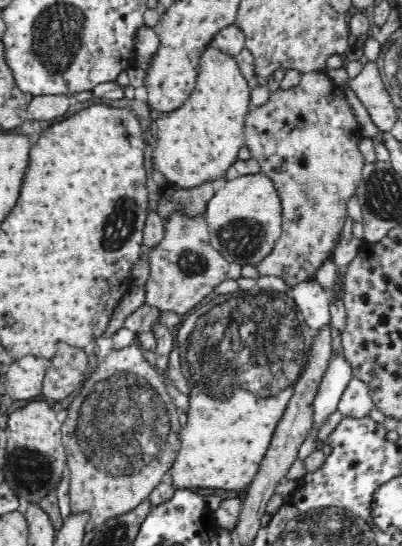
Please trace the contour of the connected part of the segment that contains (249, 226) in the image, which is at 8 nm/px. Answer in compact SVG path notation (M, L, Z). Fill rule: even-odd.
M260 172L221 182L202 214L208 224L212 248L229 263L255 267L272 253L281 237L282 212L281 199L274 182Z

